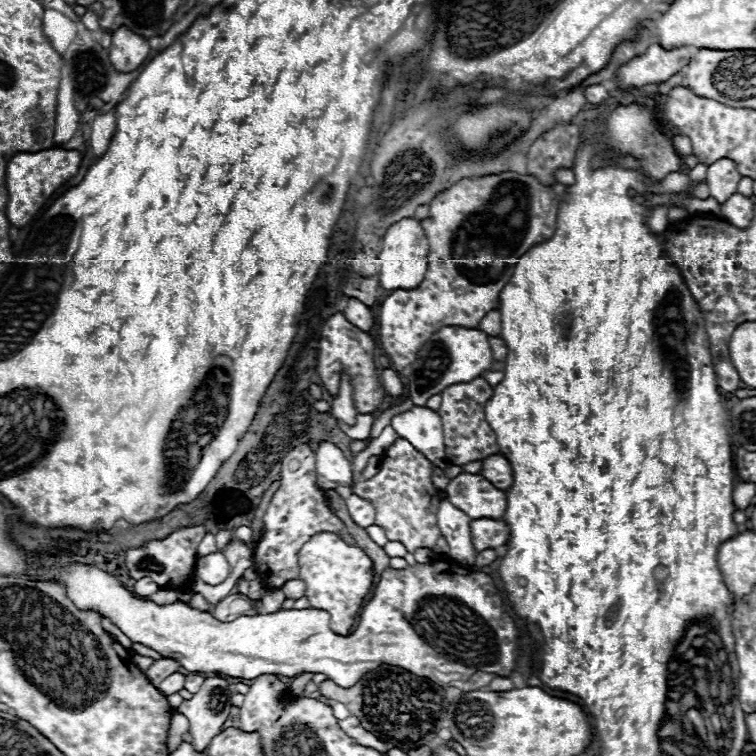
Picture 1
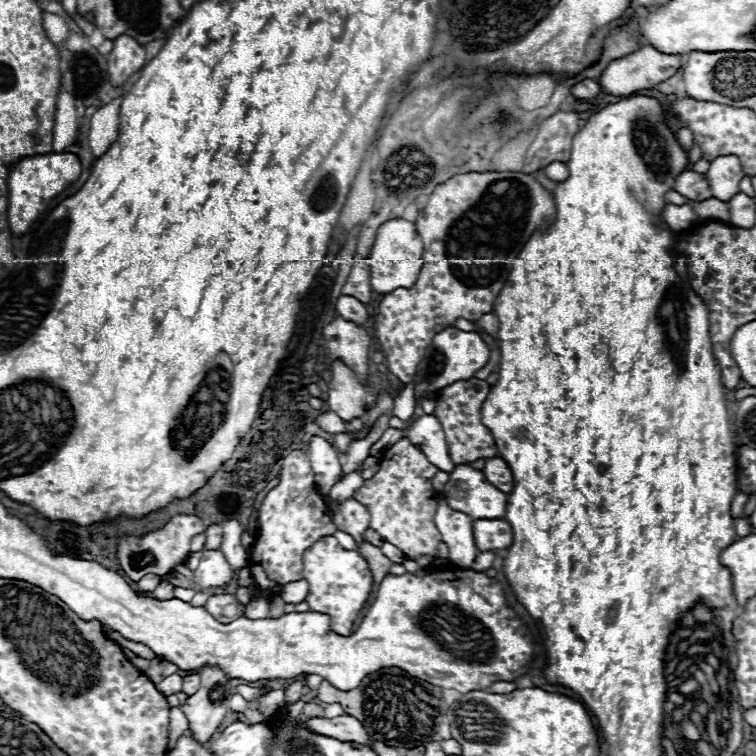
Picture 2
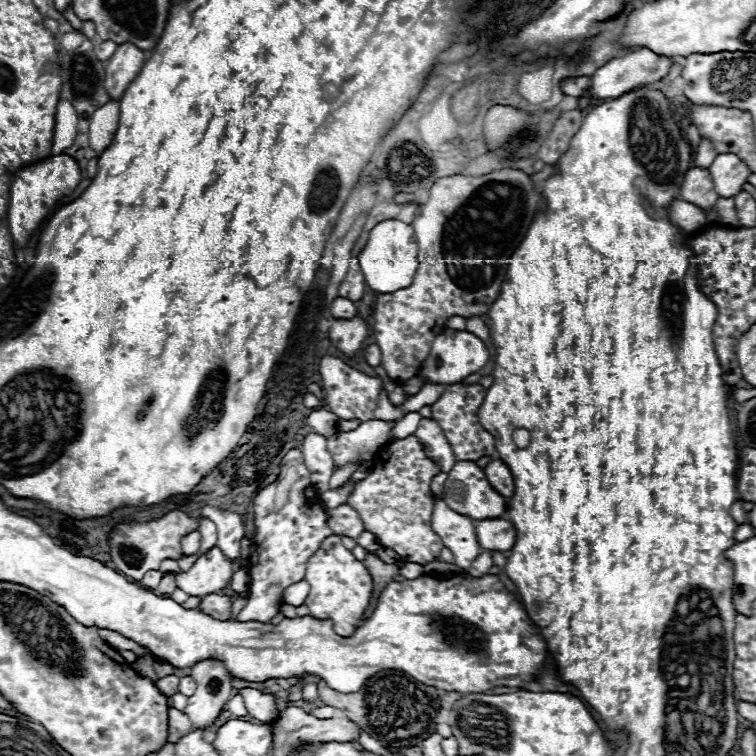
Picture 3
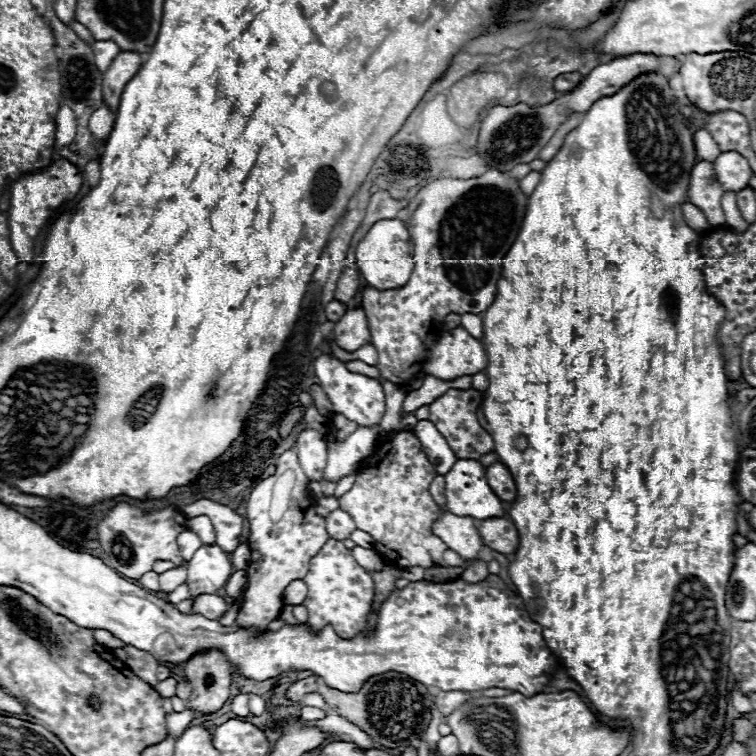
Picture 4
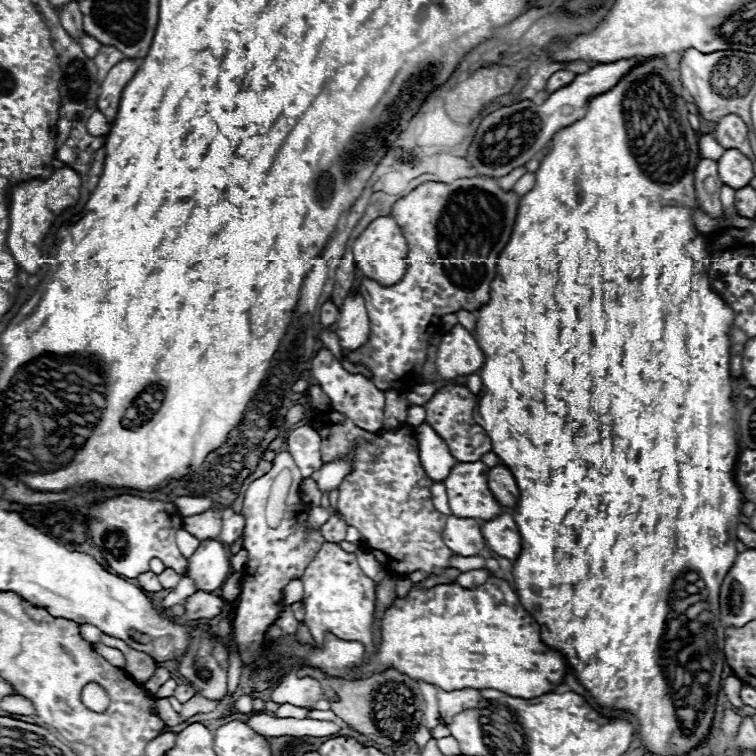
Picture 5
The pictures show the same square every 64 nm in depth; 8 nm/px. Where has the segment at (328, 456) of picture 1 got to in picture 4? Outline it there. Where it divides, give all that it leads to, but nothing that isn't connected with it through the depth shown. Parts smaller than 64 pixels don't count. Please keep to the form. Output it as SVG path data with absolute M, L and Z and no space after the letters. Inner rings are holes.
M302 430L296 438L296 446L294 446L296 454L298 454L298 462L304 470L304 474L308 474L310 480L322 480L322 472L326 466L326 438L318 432L318 430Z

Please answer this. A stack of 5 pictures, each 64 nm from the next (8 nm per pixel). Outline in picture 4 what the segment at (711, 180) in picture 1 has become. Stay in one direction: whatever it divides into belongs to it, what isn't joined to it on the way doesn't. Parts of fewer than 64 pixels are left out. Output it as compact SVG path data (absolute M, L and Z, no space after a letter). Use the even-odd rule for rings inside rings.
M722 152L714 160L714 170L722 190L732 190L732 192L746 188L748 180L754 176L748 160L736 152Z

